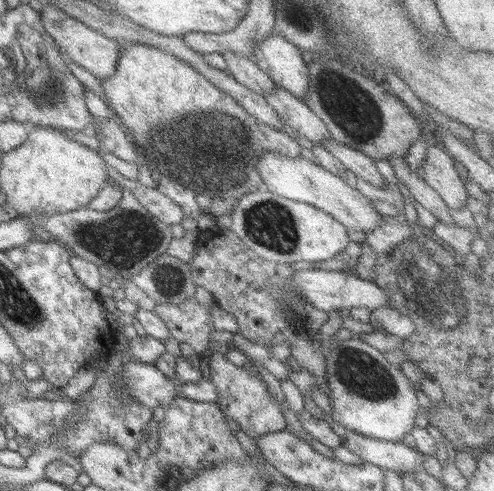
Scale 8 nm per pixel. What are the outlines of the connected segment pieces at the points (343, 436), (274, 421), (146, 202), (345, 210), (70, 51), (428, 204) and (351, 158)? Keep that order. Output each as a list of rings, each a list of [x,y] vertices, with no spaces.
[[[327,418],[327,421],[331,430],[339,436],[341,447],[347,447],[360,458],[361,462],[396,473],[417,473],[422,469],[421,462],[424,456],[414,448],[410,448],[402,442],[385,442],[367,438],[346,429],[331,418]]]
[[[225,348],[209,350],[208,368],[211,372],[210,383],[216,388],[218,394],[218,406],[224,416],[230,417],[241,432],[251,438],[265,436],[269,432],[279,432],[286,428],[285,421],[279,410],[278,403],[271,396],[265,383],[255,378],[242,367],[236,367],[228,362],[224,356]]]
[[[119,178],[118,186],[122,190],[129,191],[146,212],[159,220],[163,225],[180,225],[184,219],[180,209],[165,195],[154,187],[145,187],[137,179],[127,180]]]
[[[264,152],[258,156],[254,169],[263,181],[262,190],[282,196],[287,200],[309,204],[320,212],[338,221],[347,231],[369,233],[381,225],[383,216],[377,214],[368,201],[358,190],[351,188],[338,176],[323,170],[313,161],[301,156],[281,156],[277,152]]]
[[[43,2],[38,15],[41,26],[54,40],[62,59],[81,66],[83,70],[87,70],[97,80],[111,76],[115,72],[115,65],[120,57],[120,43],[87,28],[57,9],[56,6]]]
[[[394,156],[387,161],[390,162],[398,182],[408,188],[414,200],[421,207],[431,213],[439,223],[443,223],[445,226],[454,224],[451,216],[449,216],[447,206],[439,198],[439,195],[432,188],[429,188],[423,179],[418,178],[414,172],[410,172],[402,158]]]
[[[324,140],[321,145],[330,152],[349,172],[352,172],[357,180],[383,188],[386,185],[381,174],[374,167],[374,160],[362,152],[353,150],[344,144],[330,140]]]

